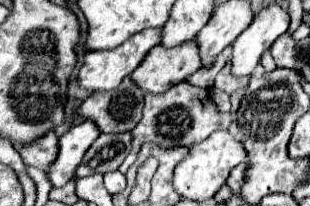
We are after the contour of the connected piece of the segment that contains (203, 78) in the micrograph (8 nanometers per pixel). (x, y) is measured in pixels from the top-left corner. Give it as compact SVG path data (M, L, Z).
M227 47L227 51L223 51L223 55L219 55L217 63L213 63L213 67L207 67L207 71L199 69L197 73L187 77L187 83L191 83L193 87L203 87L203 89L213 89L213 79L219 73L219 69L225 67L227 59L231 57L231 47Z

